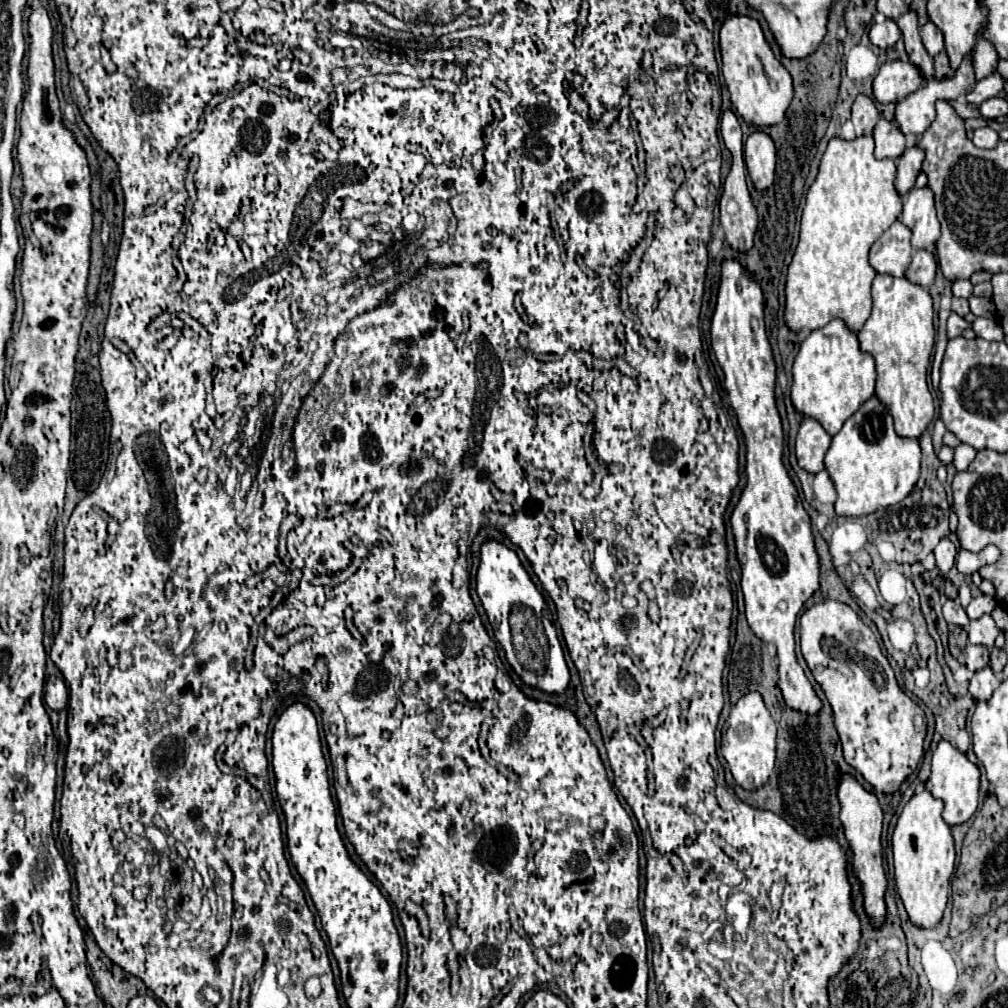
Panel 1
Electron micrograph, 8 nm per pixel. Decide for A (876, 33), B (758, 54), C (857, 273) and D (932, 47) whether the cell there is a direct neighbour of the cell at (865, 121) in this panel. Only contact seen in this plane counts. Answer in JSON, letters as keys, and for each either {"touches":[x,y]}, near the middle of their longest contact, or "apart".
{"A":"apart","B":"apart","C":{"touches":[864,136]},"D":"apart"}

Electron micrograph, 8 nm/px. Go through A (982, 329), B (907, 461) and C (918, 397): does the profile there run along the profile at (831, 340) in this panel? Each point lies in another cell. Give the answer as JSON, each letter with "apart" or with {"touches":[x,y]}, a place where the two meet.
{"A":"apart","B":{"touches":[851,416]},"C":{"touches":[873,360]}}

